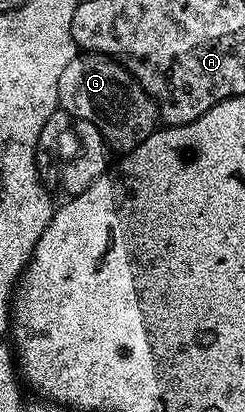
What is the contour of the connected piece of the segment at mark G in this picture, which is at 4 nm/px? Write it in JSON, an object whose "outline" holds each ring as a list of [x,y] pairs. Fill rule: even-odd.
{"outline":[[[100,53],[78,55],[66,63],[62,79],[58,79],[59,108],[76,121],[94,123],[102,131],[109,150],[123,155],[142,143],[158,128],[158,114],[152,96],[111,57]]]}

